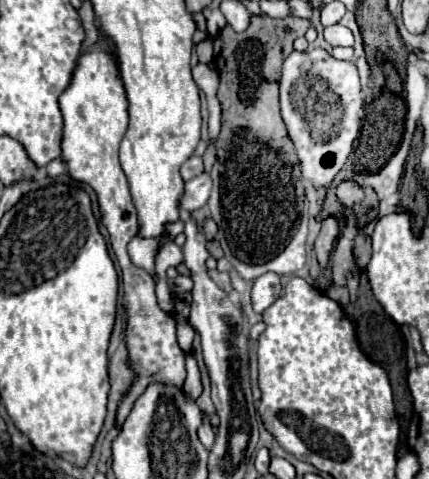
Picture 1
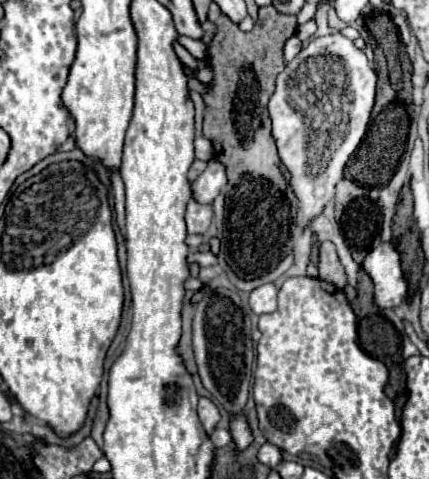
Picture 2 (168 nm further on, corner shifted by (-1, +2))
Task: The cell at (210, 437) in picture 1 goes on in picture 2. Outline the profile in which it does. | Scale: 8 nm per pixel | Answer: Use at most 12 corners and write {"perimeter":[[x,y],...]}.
{"perimeter":[[200,397],[198,417],[206,433],[220,421],[212,399]]}

